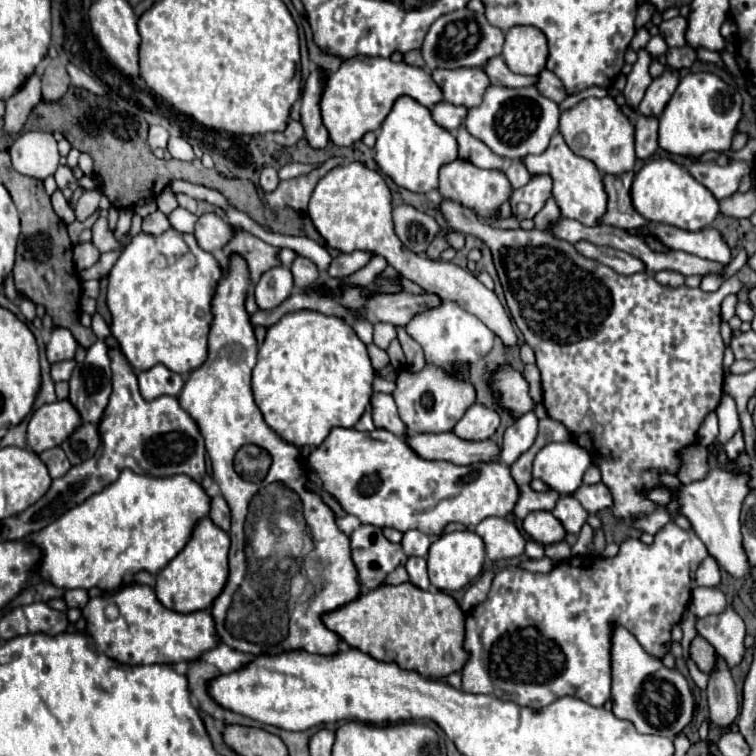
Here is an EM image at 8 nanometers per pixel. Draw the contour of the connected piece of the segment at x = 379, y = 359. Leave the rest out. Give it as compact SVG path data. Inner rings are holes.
M375 343L367 345L367 351L369 351L369 357L373 361L375 371L381 371L381 369L385 369L389 365L389 355L383 349L379 349Z

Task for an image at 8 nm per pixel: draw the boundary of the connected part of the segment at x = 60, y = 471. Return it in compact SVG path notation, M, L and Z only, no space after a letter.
M61 447L47 449L47 451L39 453L39 457L41 457L41 461L47 465L49 475L51 475L53 479L65 475L65 471L69 471L69 467L71 467L71 463L69 463L69 459L65 457L65 453L63 453Z

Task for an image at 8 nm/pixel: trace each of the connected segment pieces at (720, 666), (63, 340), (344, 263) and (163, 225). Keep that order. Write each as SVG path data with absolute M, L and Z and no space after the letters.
M721 657L717 659L715 671L709 675L707 697L709 697L711 721L717 727L727 729L739 715L739 701L737 701L735 683L731 679L731 673L725 667L725 663L721 663Z
M57 327L51 335L51 341L47 343L47 359L49 359L49 363L59 363L59 361L65 361L65 359L73 359L75 349L77 349L77 341L71 335L71 331L63 329L63 327Z
M371 251L341 253L339 257L333 259L333 263L331 263L331 267L329 267L329 275L331 275L331 277L337 277L337 279L345 279L345 277L353 275L355 271L359 271L361 267L365 267L371 257L373 257Z
M157 209L153 213L149 213L147 217L143 217L143 225L141 225L141 231L147 233L147 235L161 235L163 231L167 231L171 225L167 221L167 217Z

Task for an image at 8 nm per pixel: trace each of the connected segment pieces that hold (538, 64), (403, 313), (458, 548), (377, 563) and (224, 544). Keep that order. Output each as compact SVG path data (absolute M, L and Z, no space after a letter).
M531 25L511 27L503 45L503 59L519 75L539 75L547 61L547 37Z
M345 289L341 303L345 307L355 309L357 313L365 315L371 323L393 323L397 327L405 327L415 315L439 307L443 301L433 293L397 293L397 295L373 295L365 299L361 289Z
M453 531L439 535L431 547L427 557L427 569L429 569L429 581L439 591L459 591L465 585L469 585L479 573L483 571L485 561L485 543L481 543L481 537L473 531Z
M359 525L359 529L351 533L351 553L359 569L363 591L379 587L387 573L407 563L407 555L401 545L385 539L381 529L373 525Z
M209 517L201 519L189 543L183 547L183 551L157 575L155 593L157 599L171 611L177 613L193 613L203 611L213 605L215 597L223 591L227 577L229 577L229 565L227 565L227 553L229 553L229 535L221 531Z

